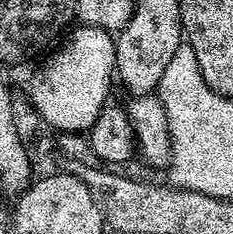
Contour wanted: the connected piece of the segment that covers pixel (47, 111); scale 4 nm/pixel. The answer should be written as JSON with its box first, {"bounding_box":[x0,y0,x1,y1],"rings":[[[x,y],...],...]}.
{"bounding_box":[28,25,116,133],"rings":[[[78,25],[61,40],[62,47],[55,46],[41,60],[42,68],[30,79],[28,98],[46,127],[55,127],[58,133],[89,132],[96,117],[108,106],[110,78],[116,75],[114,41],[111,32]]]}

